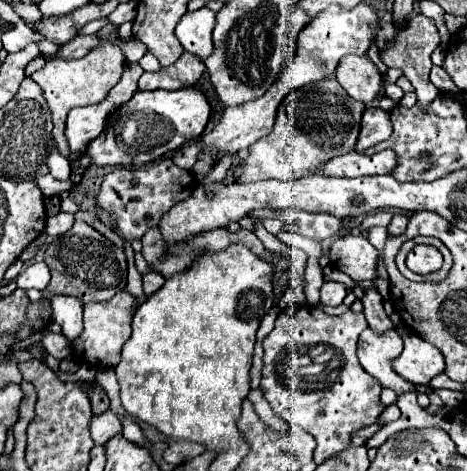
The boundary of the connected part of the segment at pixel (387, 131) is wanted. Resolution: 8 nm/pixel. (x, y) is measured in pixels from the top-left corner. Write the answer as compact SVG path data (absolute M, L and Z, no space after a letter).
M366 105L366 111L362 115L362 129L360 129L360 137L356 143L356 151L362 153L380 141L386 141L388 135L392 135L390 115L376 105Z

